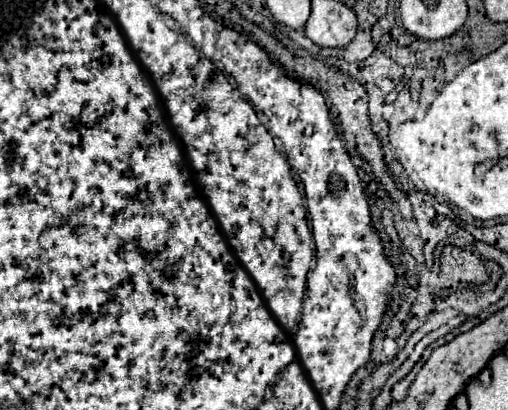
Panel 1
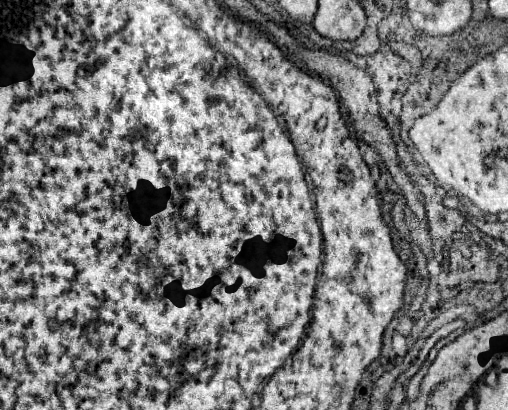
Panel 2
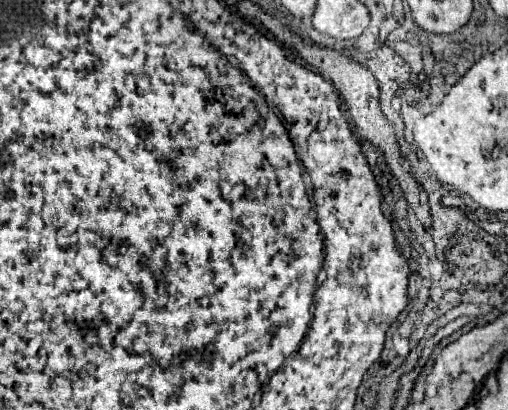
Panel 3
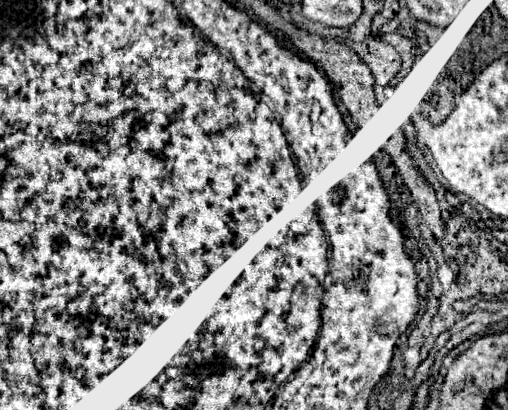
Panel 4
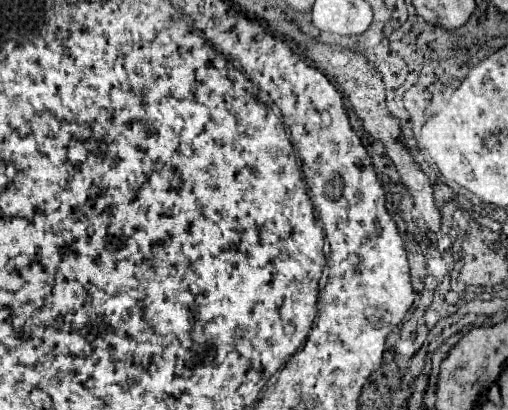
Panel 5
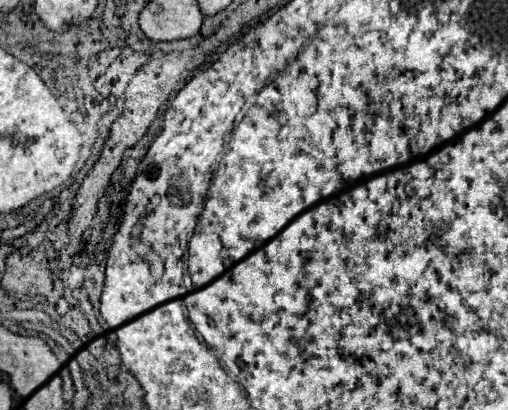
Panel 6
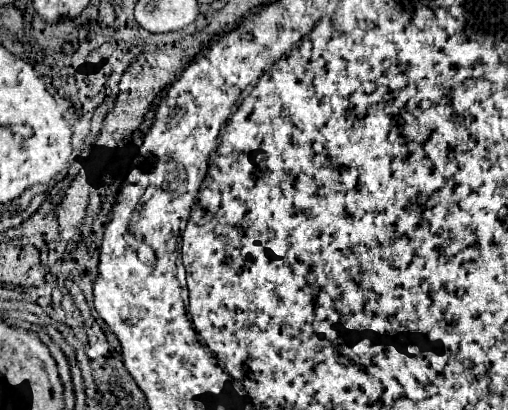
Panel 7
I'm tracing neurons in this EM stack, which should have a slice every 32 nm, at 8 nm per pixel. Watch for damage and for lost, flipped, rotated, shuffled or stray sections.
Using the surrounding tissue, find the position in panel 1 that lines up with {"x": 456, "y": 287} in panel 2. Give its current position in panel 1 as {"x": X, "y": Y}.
{"x": 449, "y": 290}

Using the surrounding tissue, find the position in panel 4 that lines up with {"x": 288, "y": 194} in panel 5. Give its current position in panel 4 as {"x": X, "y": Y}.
{"x": 283, "y": 189}

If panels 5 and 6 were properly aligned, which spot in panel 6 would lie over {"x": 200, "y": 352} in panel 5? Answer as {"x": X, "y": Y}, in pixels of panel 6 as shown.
{"x": 302, "y": 344}

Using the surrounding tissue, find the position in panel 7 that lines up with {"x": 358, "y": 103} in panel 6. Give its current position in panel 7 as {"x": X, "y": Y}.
{"x": 352, "y": 94}

